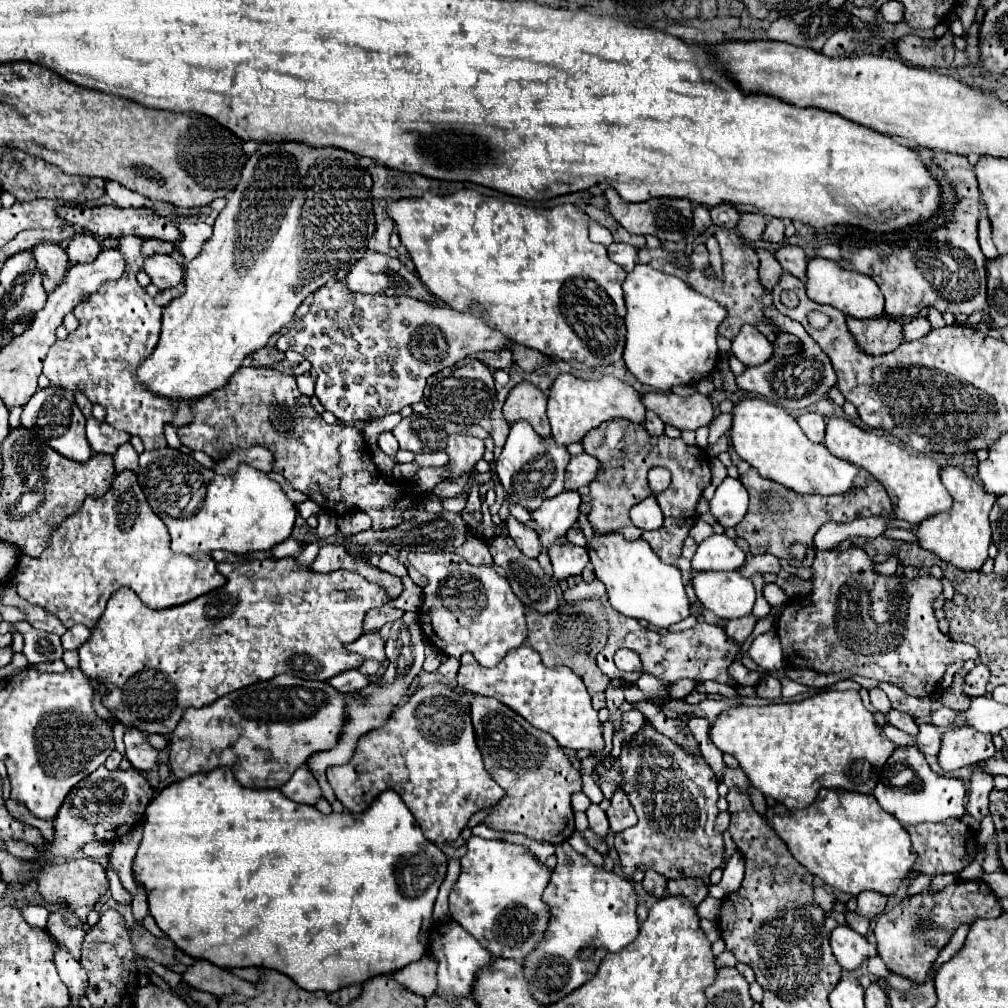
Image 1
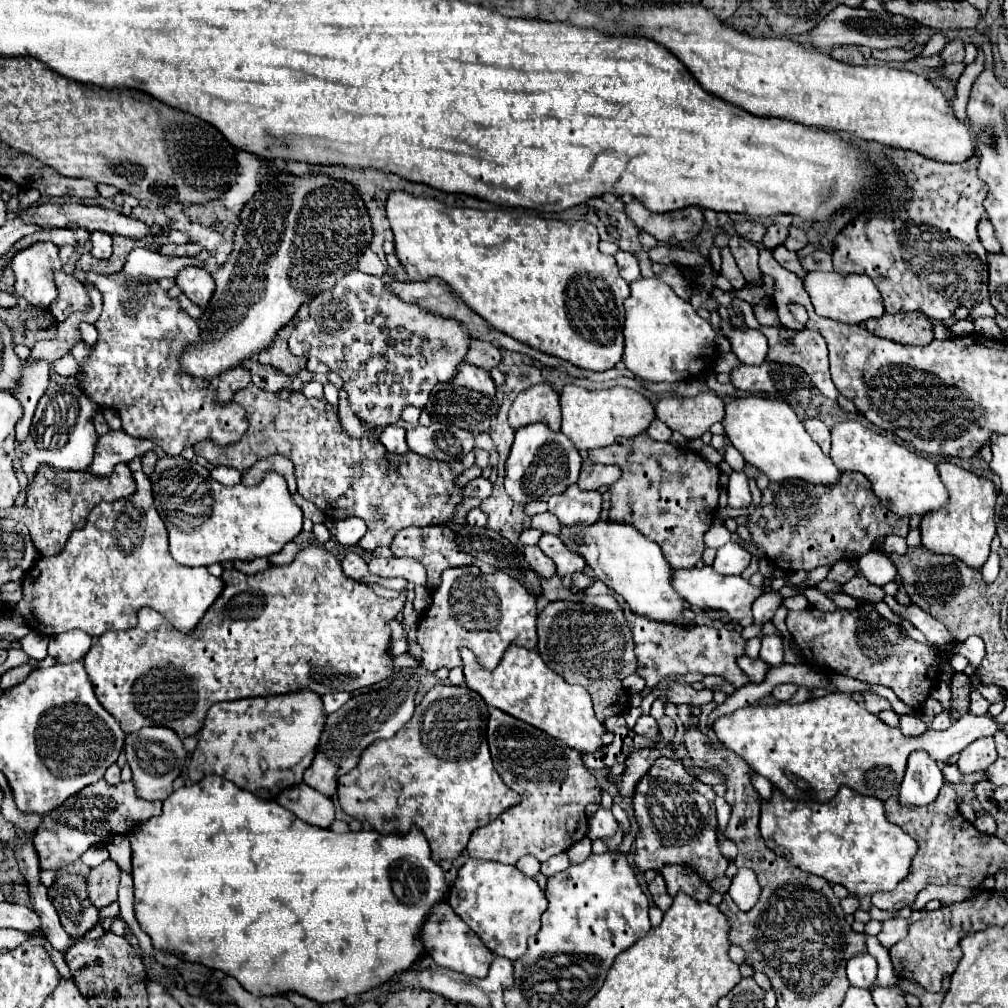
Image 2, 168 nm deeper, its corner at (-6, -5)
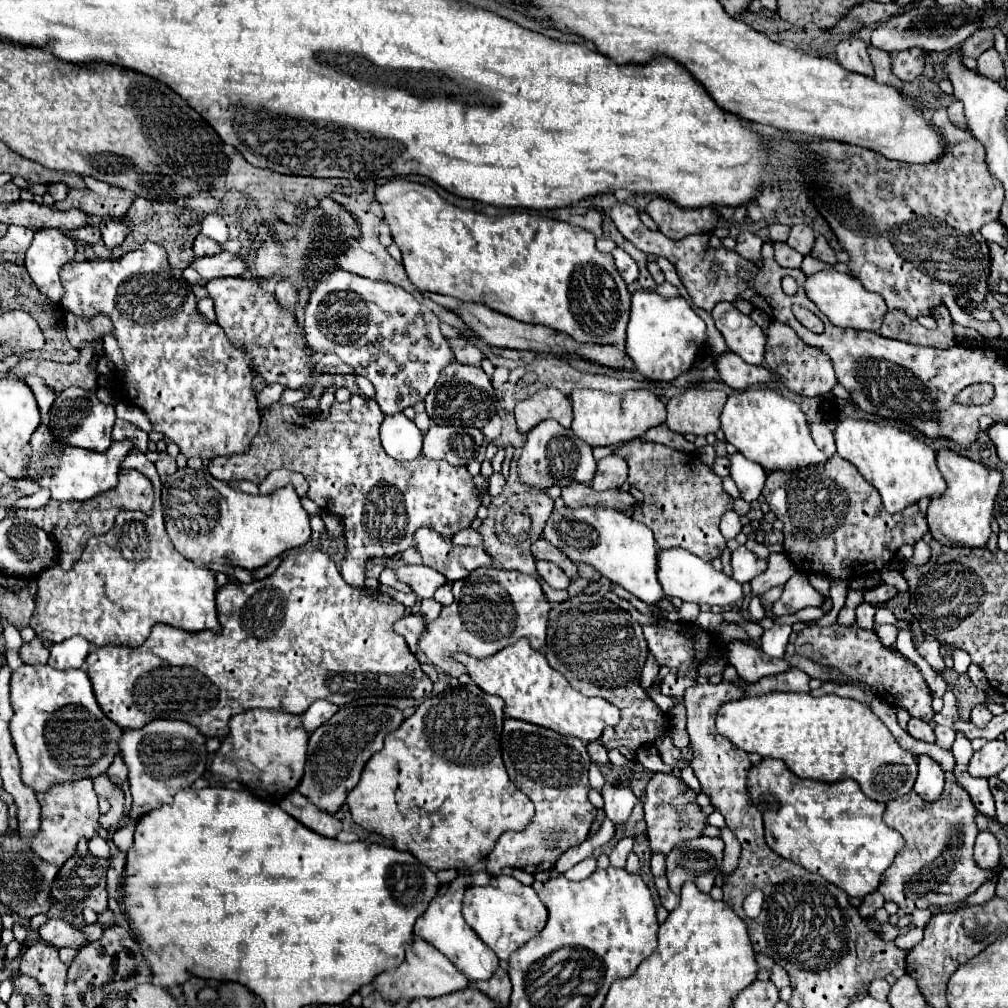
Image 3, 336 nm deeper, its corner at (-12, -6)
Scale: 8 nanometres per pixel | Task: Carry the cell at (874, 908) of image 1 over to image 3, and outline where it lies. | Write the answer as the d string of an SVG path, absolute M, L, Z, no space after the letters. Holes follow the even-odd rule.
M945 782L943 794L935 802L923 802L915 792L909 792L905 796L899 796L887 804L885 810L885 824L893 830L897 830L905 838L903 850L895 856L895 862L887 868L887 872L881 878L879 892L885 900L893 900L905 914L911 914L917 908L945 908L961 904L967 896L971 896L989 876L991 870L979 870L973 860L973 826L975 826L977 810L967 794L957 782Z

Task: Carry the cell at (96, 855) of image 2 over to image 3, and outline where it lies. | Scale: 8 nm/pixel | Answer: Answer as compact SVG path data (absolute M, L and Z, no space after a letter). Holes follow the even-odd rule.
M93 836L93 838L89 840L89 852L97 854L97 858L107 858L109 846L107 846L107 842L105 842L101 836Z

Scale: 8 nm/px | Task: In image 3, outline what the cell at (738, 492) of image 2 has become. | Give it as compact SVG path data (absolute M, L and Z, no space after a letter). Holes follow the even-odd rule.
M739 452L727 454L727 458L729 458L729 464L731 464L731 466L729 466L729 470L731 470L729 476L731 476L733 482L737 484L739 492L741 492L741 498L743 498L745 502L757 500L759 494L761 494L761 490L763 490L765 478L767 478L765 470L763 470L759 464L747 460L747 458L745 458L743 454L739 454Z

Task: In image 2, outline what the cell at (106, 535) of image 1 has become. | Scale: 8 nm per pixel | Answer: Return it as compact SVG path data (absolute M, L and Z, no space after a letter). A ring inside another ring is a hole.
M133 459L129 469L137 483L135 493L115 503L95 505L85 527L71 533L65 549L57 555L37 559L37 563L25 575L23 599L15 605L15 609L21 611L27 621L41 623L43 627L35 627L39 633L59 635L71 629L83 629L91 637L101 637L109 629L125 629L125 619L133 617L133 613L141 607L153 607L175 629L189 631L223 591L223 581L211 575L207 567L183 567L171 557L167 547L167 529L155 509L151 483L141 471L141 461Z

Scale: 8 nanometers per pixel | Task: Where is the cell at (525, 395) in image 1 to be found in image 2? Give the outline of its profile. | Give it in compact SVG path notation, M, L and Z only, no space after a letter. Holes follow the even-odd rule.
M547 383L533 385L519 393L509 409L509 425L513 429L531 423L545 423L551 431L559 431L561 427L559 395Z

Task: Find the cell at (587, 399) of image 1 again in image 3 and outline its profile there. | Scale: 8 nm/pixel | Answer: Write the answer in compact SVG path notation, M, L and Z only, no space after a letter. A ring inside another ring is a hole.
M573 390L573 424L571 430L583 438L589 446L617 446L641 438L647 428L659 426L665 422L667 412L665 404L651 390L627 390L623 394L609 394L601 390Z

